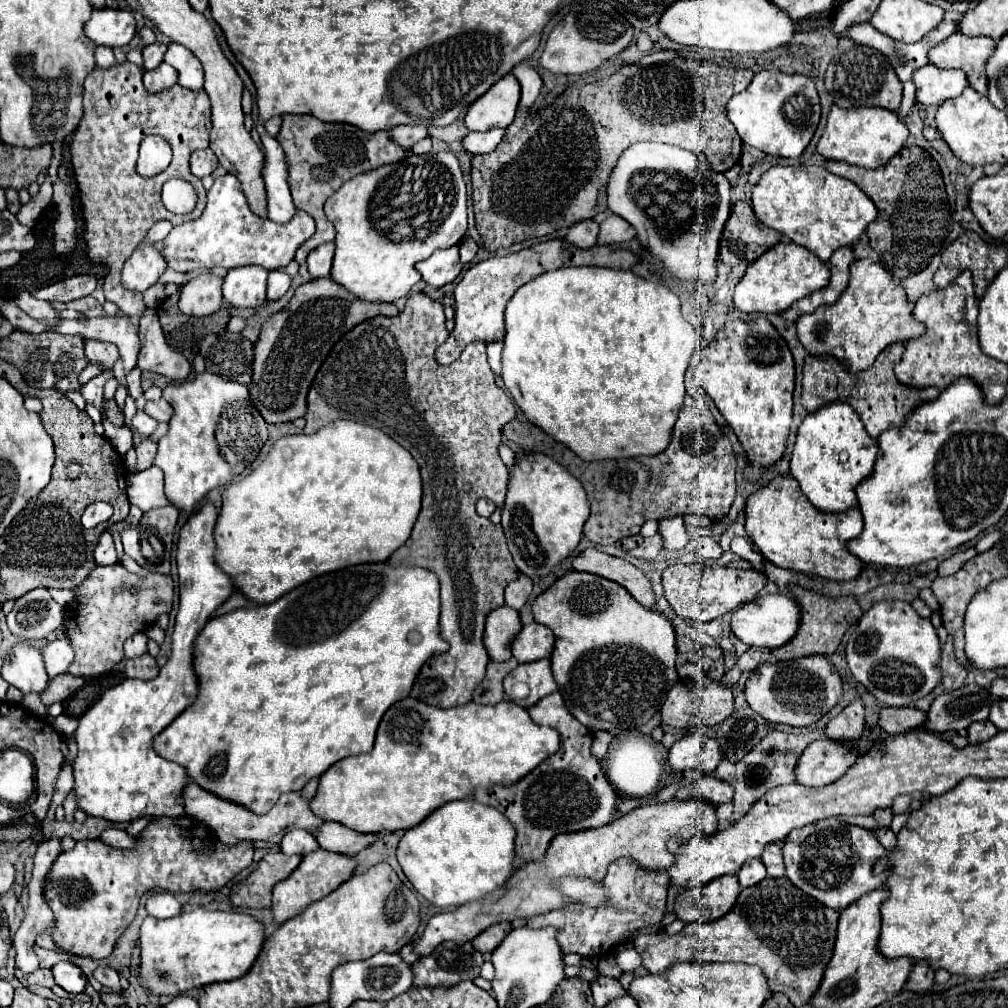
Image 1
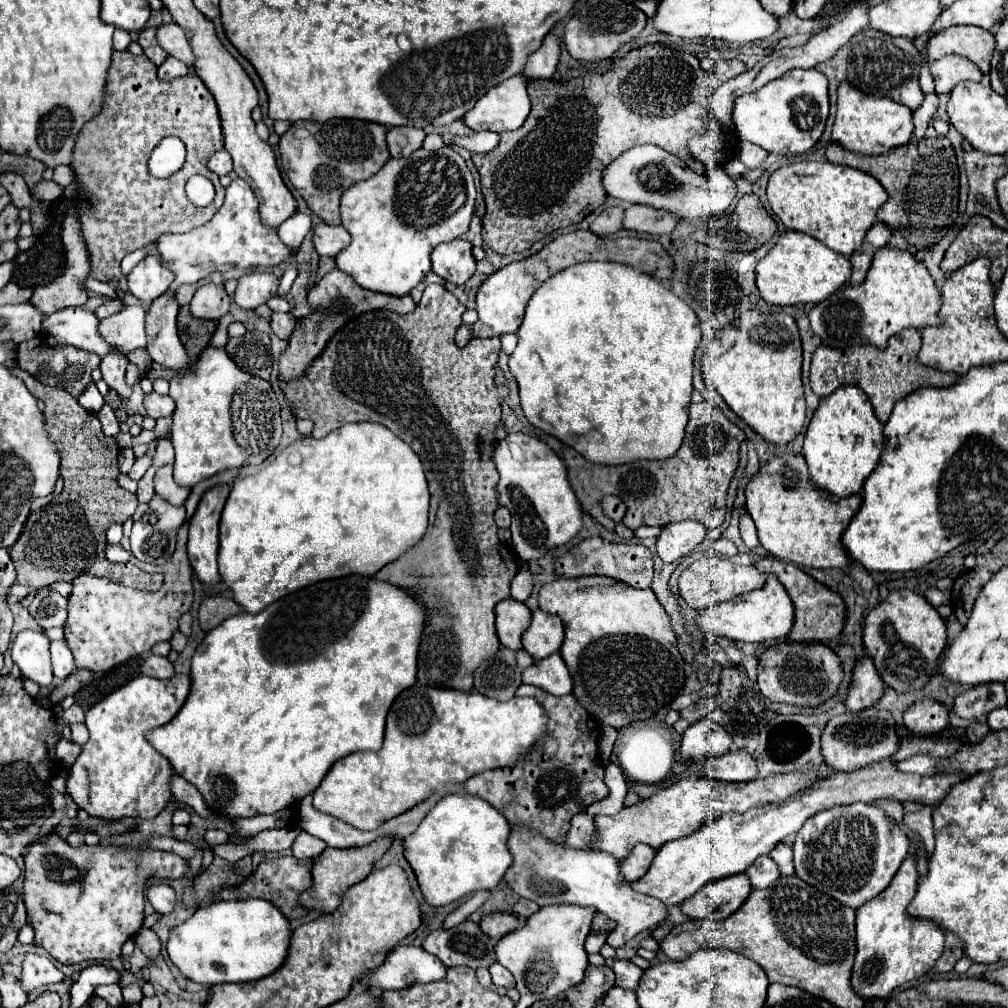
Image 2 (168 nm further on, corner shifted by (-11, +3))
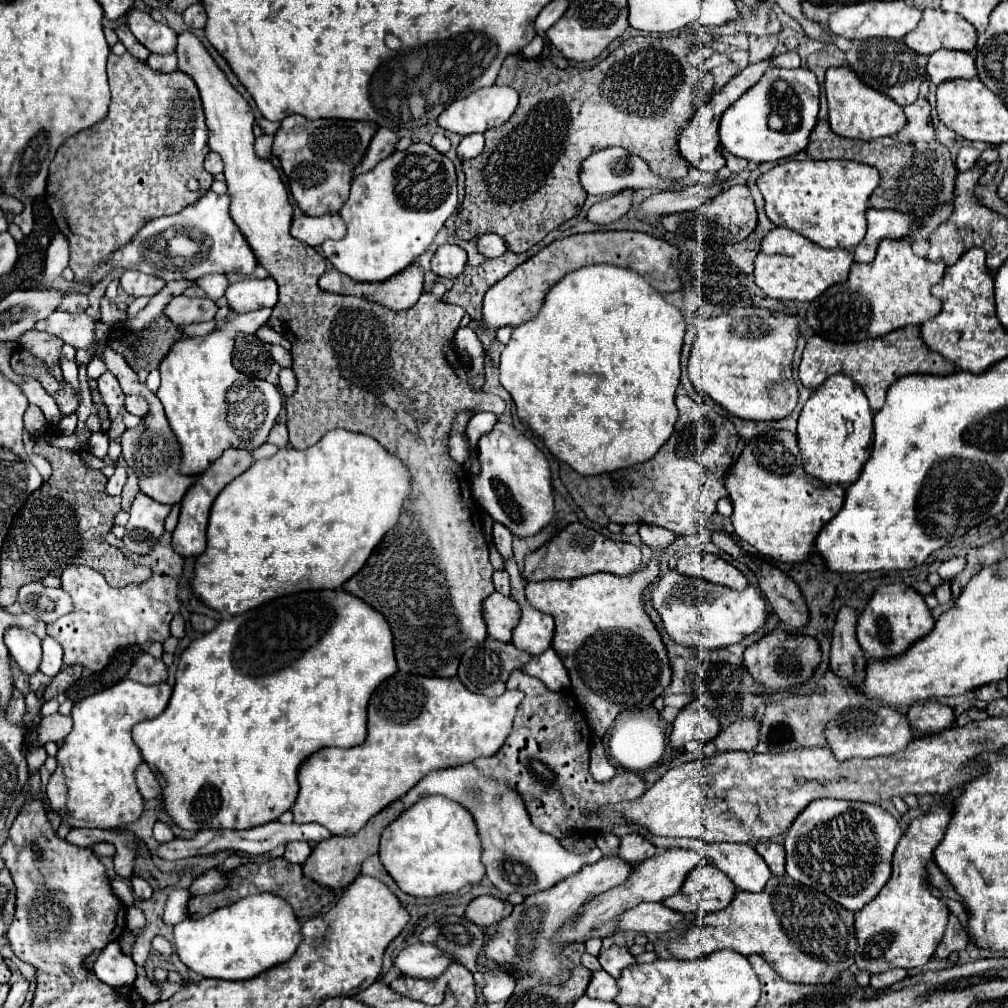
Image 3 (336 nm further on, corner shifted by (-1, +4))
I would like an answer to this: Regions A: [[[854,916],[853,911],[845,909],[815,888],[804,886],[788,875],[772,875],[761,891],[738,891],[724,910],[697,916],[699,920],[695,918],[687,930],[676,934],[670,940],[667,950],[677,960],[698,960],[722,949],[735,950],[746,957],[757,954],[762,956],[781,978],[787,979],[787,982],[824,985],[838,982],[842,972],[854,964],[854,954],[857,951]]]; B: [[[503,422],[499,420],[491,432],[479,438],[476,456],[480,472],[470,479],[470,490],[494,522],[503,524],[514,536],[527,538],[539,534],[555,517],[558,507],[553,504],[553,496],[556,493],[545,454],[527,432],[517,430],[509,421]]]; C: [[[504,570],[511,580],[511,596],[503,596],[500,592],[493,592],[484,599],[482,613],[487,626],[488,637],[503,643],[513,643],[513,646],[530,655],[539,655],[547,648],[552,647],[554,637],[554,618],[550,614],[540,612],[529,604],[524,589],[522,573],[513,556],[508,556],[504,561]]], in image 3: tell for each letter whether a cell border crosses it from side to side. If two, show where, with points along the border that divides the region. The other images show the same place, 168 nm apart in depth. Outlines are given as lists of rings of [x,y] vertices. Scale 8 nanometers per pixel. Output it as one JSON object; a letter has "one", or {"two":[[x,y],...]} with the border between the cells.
{"A":"one","B":"one","C":{"two":[[509,597],[516,601],[521,613],[511,633],[512,642]]}}

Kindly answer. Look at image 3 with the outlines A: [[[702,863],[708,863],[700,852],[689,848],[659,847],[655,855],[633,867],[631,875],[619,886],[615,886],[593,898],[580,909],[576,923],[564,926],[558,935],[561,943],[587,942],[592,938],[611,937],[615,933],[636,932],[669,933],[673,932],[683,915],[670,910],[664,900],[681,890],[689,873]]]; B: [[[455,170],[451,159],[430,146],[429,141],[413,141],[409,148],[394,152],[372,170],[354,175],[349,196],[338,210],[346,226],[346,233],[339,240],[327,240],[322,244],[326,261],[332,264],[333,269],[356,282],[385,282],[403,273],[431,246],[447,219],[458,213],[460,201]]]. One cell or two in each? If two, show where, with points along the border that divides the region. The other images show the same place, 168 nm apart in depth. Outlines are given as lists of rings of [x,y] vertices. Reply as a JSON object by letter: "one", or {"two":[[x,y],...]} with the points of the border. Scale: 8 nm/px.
{"A":{"two":[[663,903],[642,901],[635,906],[628,907],[616,919],[615,932]]},"B":"one"}

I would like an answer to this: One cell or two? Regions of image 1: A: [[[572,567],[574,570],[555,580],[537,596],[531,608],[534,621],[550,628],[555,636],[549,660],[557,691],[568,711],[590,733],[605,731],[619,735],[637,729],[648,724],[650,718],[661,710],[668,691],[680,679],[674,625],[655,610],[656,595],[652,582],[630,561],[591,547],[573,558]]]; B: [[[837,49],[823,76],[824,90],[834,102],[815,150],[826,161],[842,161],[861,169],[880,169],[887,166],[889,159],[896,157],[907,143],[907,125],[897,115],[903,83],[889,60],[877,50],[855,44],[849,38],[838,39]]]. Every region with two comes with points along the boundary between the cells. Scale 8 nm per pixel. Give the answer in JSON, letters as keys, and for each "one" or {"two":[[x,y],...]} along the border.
{"A":{"two":[[574,569],[589,571],[601,577],[612,579],[619,583],[642,605],[654,609]]},"B":{"two":[[833,105],[844,108],[874,106],[896,111]]}}

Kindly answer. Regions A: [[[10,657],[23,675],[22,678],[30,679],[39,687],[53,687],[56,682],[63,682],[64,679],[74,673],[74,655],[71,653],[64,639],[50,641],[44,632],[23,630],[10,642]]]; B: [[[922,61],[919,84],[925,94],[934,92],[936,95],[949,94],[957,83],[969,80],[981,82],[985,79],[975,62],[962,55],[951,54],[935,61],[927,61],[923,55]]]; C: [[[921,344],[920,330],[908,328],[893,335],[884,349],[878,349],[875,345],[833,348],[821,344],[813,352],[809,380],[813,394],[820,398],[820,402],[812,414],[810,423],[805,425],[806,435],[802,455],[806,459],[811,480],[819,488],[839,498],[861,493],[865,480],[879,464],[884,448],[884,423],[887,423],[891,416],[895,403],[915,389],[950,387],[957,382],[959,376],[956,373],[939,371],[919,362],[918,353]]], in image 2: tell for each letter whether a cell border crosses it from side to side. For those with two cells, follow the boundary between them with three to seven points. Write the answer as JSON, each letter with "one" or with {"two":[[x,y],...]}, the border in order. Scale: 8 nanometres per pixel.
{"A":{"two":[[50,641],[49,655],[55,682]]},"B":{"two":[[929,61],[927,67],[933,79],[935,91]]},"C":{"two":[[820,398],[829,394],[841,384],[858,386],[867,395],[874,414],[883,423]]}}

